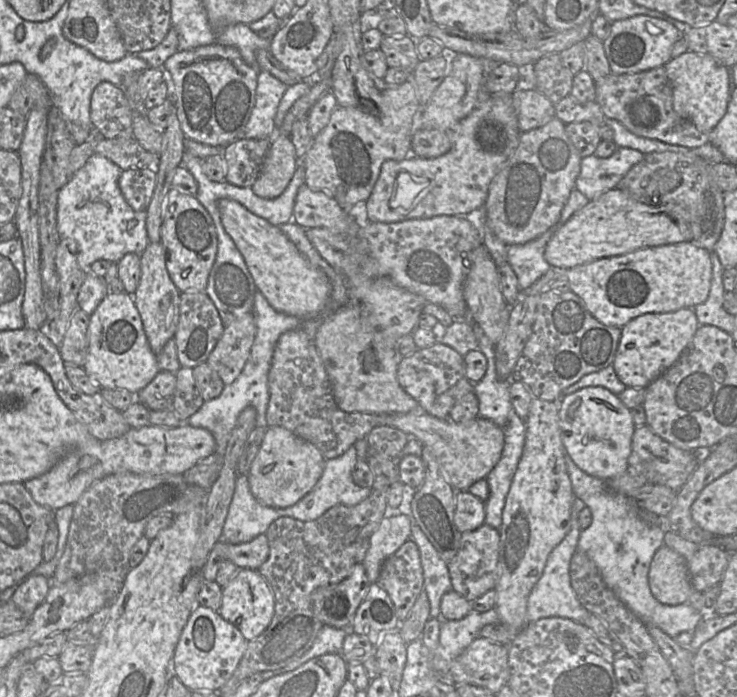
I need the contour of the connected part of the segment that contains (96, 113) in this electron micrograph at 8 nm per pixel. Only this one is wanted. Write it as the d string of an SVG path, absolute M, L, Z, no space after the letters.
M102 81L93 90L90 119L104 138L132 137L133 114L121 87Z

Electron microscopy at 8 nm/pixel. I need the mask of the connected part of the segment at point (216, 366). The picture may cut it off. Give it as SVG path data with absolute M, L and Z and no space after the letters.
M247 313L224 328L206 361L218 373L224 385L233 383L242 372L255 336L256 325L252 313Z

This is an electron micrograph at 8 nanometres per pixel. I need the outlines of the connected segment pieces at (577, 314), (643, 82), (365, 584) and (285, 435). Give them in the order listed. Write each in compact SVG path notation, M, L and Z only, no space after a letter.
M545 290L539 295L532 333L511 373L511 380L523 383L534 398L558 402L563 391L583 376L612 365L620 337L621 328L608 327L599 322L587 310L583 300L572 291L556 293Z
M664 66L633 74L611 73L596 83L596 102L600 105L606 118L615 119L633 134L655 139L671 145L698 148L709 143L709 133L700 132L693 123L680 117L673 108L673 93Z
M362 562L355 563L343 581L319 587L311 594L315 616L323 625L349 629L370 584Z
M268 426L247 475L251 493L265 506L290 507L313 489L323 473L325 462L320 450L311 442L284 427Z

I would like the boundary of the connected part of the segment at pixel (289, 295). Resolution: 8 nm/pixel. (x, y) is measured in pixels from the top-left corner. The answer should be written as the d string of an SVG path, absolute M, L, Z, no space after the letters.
M231 199L219 200L218 208L225 231L241 253L256 289L268 303L278 312L301 320L317 317L331 296L327 275L309 264L279 226L270 224Z

